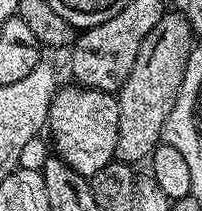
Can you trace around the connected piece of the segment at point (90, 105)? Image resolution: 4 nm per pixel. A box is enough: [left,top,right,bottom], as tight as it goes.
[48,85,120,177]

